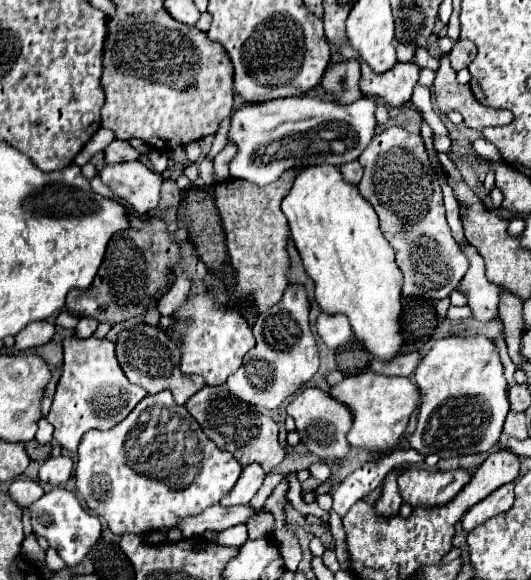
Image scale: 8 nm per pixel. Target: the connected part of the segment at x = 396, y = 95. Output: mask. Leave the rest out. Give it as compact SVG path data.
M338 46L337 49L344 58L356 58L360 63L362 72L360 90L366 96L378 96L388 106L404 106L410 102L414 86L418 84L418 66L398 62L390 72L374 74L350 46Z

